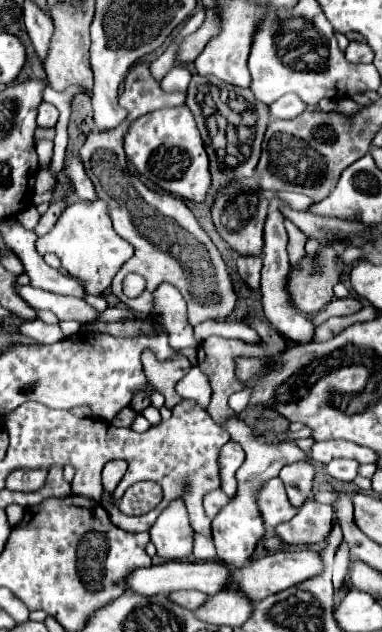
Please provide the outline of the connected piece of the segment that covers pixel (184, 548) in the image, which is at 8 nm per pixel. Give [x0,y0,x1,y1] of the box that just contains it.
[150,500,192,560]

